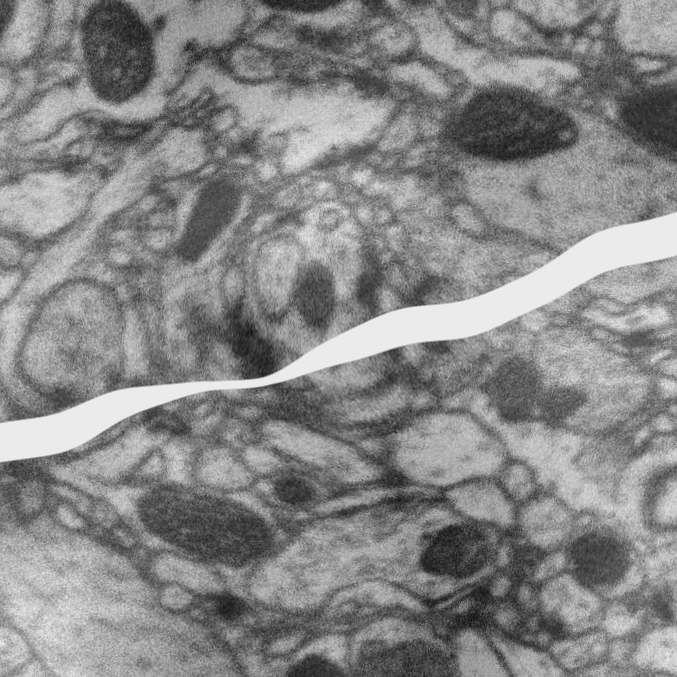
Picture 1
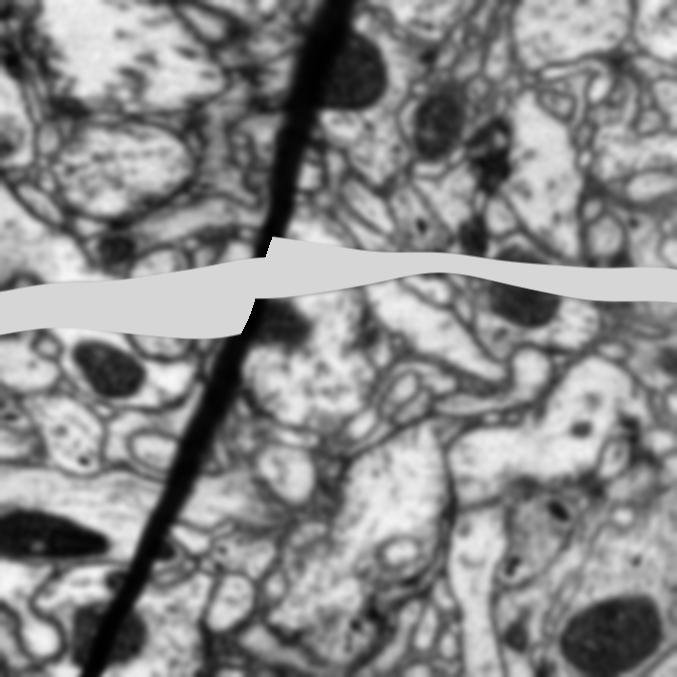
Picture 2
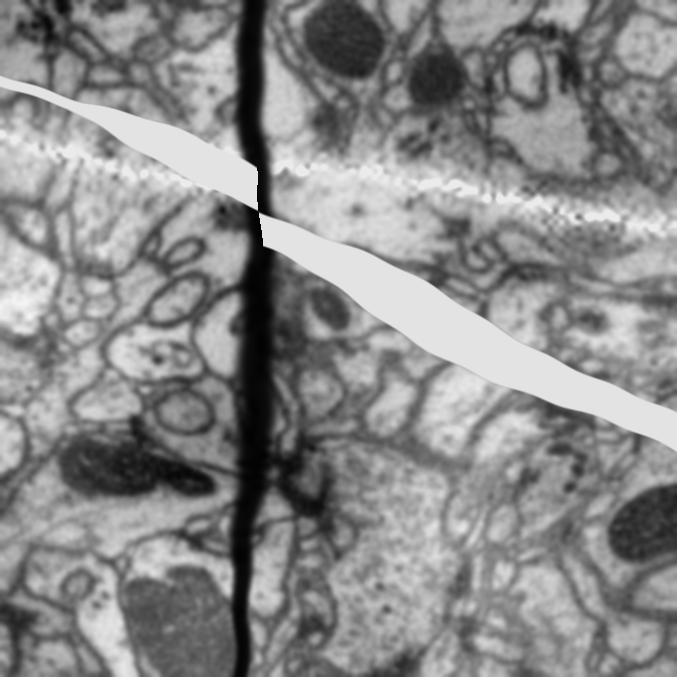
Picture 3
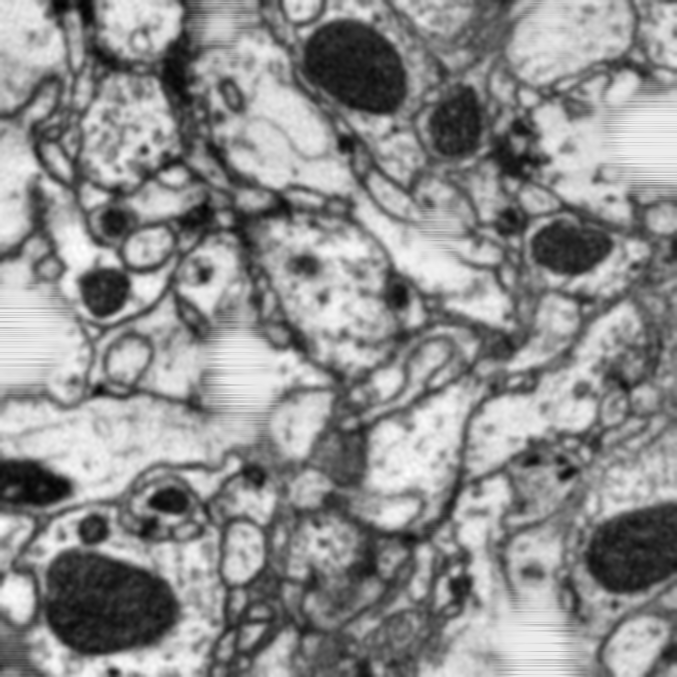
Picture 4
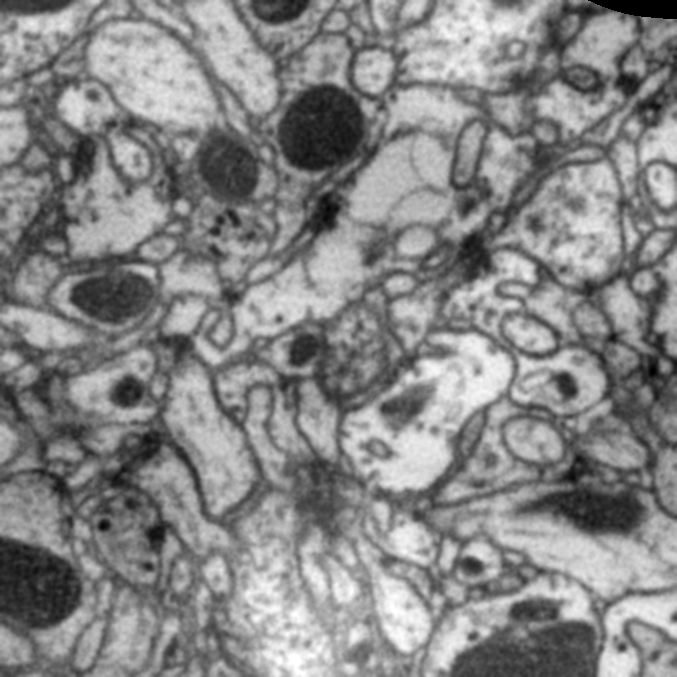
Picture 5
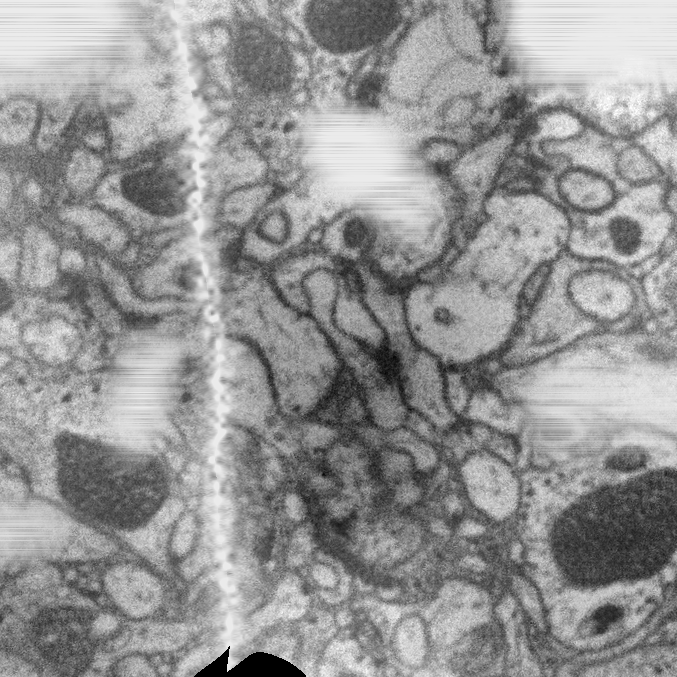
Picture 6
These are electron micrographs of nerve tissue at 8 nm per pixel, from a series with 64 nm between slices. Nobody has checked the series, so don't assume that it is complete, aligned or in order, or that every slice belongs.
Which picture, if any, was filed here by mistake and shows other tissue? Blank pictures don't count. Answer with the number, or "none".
1

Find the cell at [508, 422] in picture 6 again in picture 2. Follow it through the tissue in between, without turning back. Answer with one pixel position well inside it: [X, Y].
[195, 541]

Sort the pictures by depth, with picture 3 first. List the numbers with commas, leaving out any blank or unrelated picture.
3, 5, 6, 4, 2

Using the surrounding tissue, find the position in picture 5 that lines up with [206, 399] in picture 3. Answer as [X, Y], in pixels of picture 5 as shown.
[511, 424]

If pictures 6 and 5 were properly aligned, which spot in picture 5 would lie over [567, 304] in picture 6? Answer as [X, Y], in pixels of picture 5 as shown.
[500, 447]

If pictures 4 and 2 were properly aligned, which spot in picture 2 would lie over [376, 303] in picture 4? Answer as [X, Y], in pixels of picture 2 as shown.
[342, 349]

